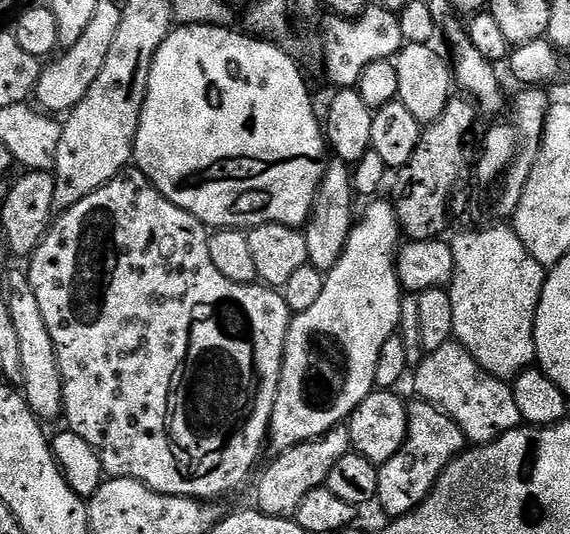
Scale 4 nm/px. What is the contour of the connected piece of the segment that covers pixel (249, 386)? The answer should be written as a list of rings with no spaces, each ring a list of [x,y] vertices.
[[[126,170],[117,175],[116,180],[107,182],[99,190],[95,190],[91,194],[87,194],[87,198],[83,198],[83,202],[75,202],[75,206],[71,206],[66,212],[60,213],[50,223],[49,231],[45,233],[45,237],[41,239],[41,245],[35,249],[33,255],[28,257],[27,275],[31,282],[31,290],[35,290],[35,299],[39,302],[39,311],[43,314],[43,322],[47,322],[47,330],[51,333],[51,342],[55,342],[55,350],[57,351],[57,361],[59,362],[59,370],[61,371],[61,381],[63,382],[63,421],[64,427],[68,431],[79,434],[79,438],[83,438],[83,442],[87,442],[87,446],[91,446],[99,454],[99,462],[101,463],[101,471],[106,477],[116,478],[119,480],[138,480],[140,484],[145,484],[151,490],[155,490],[164,496],[185,496],[187,499],[213,502],[218,498],[216,496],[225,496],[228,492],[237,492],[245,483],[254,475],[253,467],[257,463],[260,465],[261,451],[267,448],[269,438],[269,423],[271,422],[271,410],[275,404],[275,398],[272,394],[266,396],[257,396],[260,392],[268,393],[270,390],[276,389],[277,379],[281,373],[281,363],[283,362],[283,354],[285,353],[285,343],[287,342],[287,330],[289,329],[289,321],[291,313],[287,302],[281,297],[280,291],[272,292],[269,288],[261,288],[260,283],[240,284],[239,282],[231,282],[227,278],[223,278],[223,274],[219,274],[219,270],[215,270],[215,265],[211,262],[211,253],[207,250],[209,245],[210,233],[207,231],[206,225],[196,220],[187,210],[183,210],[179,206],[175,206],[163,193],[155,187],[155,185],[136,170]]]

